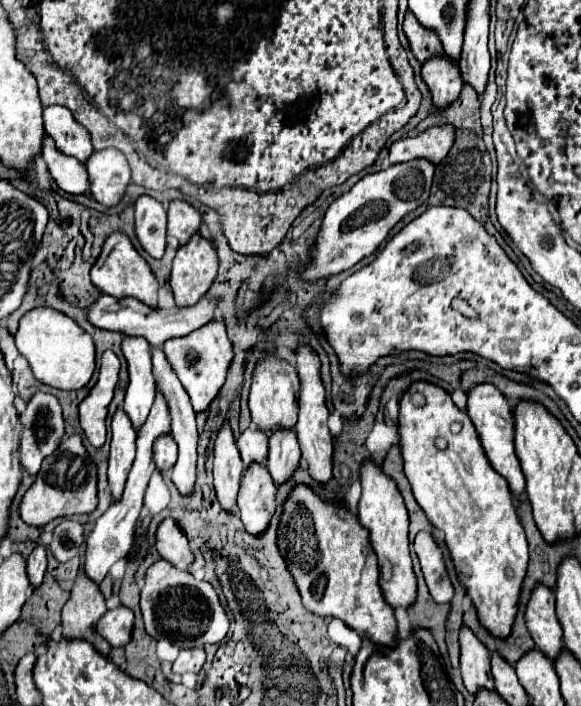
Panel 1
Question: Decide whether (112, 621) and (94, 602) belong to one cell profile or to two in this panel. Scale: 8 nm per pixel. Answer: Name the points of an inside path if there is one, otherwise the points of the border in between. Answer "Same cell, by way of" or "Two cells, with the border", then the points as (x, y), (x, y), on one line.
Two cells, with the border (107, 610), (106, 614), (98, 621), (98, 624), (96, 625), (96, 631), (113, 648)

